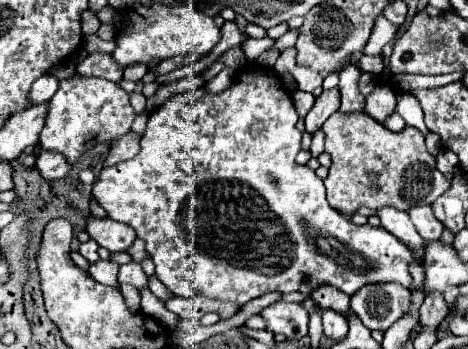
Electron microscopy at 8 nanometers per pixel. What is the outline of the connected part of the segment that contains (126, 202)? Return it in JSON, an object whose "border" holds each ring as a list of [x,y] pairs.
{"border":[[[257,65],[257,67],[245,69],[235,79],[237,81],[227,91],[217,93],[217,95],[205,93],[199,99],[199,103],[193,103],[193,106],[191,106],[191,91],[179,93],[179,95],[173,95],[171,99],[167,99],[157,111],[153,111],[149,115],[147,129],[141,139],[141,151],[129,161],[123,161],[123,163],[111,165],[111,167],[103,167],[99,179],[93,183],[93,195],[97,197],[99,205],[107,211],[107,215],[113,221],[133,227],[137,231],[137,237],[145,239],[145,243],[147,243],[145,249],[153,257],[155,273],[157,273],[159,281],[173,295],[181,295],[181,297],[203,295],[209,299],[229,301],[235,305],[245,305],[247,301],[261,297],[269,291],[281,291],[281,293],[301,291],[303,285],[305,285],[305,293],[311,293],[317,285],[323,285],[323,283],[329,283],[347,295],[357,293],[361,287],[373,285],[373,283],[401,283],[403,287],[411,289],[411,285],[413,285],[413,277],[409,273],[409,263],[413,259],[411,247],[383,227],[371,227],[371,225],[357,227],[355,223],[343,219],[327,203],[323,179],[319,179],[317,173],[313,169],[309,169],[307,165],[299,165],[295,161],[295,155],[301,151],[301,131],[295,127],[299,117],[293,107],[293,99],[291,99],[287,87],[283,85],[279,73],[269,67]]]}

